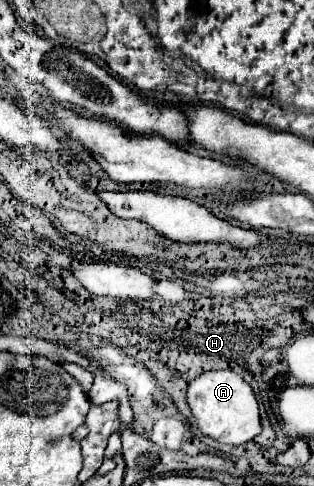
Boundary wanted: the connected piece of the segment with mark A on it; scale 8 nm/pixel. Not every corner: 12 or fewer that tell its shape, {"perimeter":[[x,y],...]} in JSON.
{"perimeter":[[232,370],[188,388],[198,428],[240,446],[262,432],[256,396]]}

